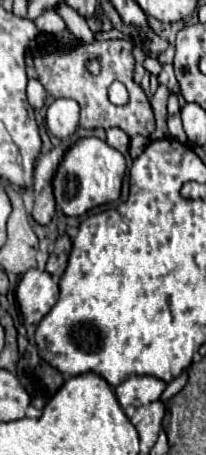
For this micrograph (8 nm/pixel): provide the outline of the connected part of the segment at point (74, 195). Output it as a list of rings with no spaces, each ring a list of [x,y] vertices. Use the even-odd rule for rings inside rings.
[[[85,137],[71,145],[65,153],[63,163],[59,165],[57,175],[53,177],[53,191],[57,207],[65,215],[85,215],[87,211],[117,201],[121,193],[121,181],[127,172],[124,155],[109,147],[99,137]]]

